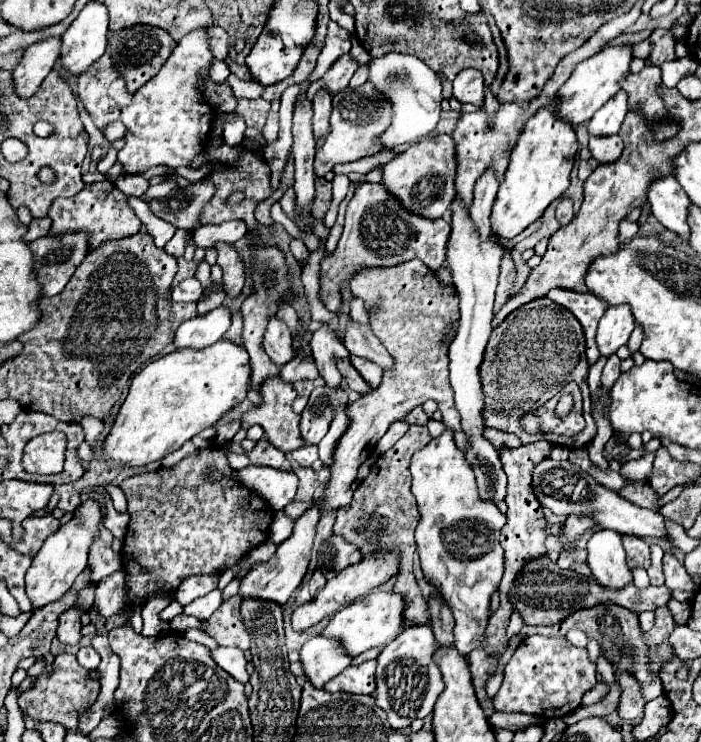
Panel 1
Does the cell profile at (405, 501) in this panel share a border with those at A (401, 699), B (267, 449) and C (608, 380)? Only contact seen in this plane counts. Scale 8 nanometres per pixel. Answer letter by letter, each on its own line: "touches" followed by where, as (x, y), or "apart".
A: touches (416, 625)
B: apart
C: apart

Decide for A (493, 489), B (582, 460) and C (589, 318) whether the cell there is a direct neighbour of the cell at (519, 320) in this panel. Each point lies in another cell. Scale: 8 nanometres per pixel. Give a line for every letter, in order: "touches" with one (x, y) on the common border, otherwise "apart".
A: touches (480, 380)
B: touches (578, 447)
C: touches (577, 320)

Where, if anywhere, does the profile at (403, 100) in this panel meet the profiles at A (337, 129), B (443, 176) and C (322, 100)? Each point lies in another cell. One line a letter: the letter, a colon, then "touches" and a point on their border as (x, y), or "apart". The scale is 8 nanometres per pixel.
A: touches (390, 117)
B: touches (423, 138)
C: apart

